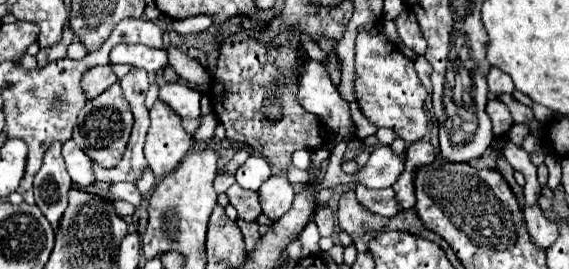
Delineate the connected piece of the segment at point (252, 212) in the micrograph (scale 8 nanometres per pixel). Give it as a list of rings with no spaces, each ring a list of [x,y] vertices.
[[[233,184],[233,186],[229,186],[227,196],[229,196],[229,204],[233,204],[237,208],[241,220],[253,222],[261,214],[261,206],[259,206],[257,192],[245,190],[239,184]]]

